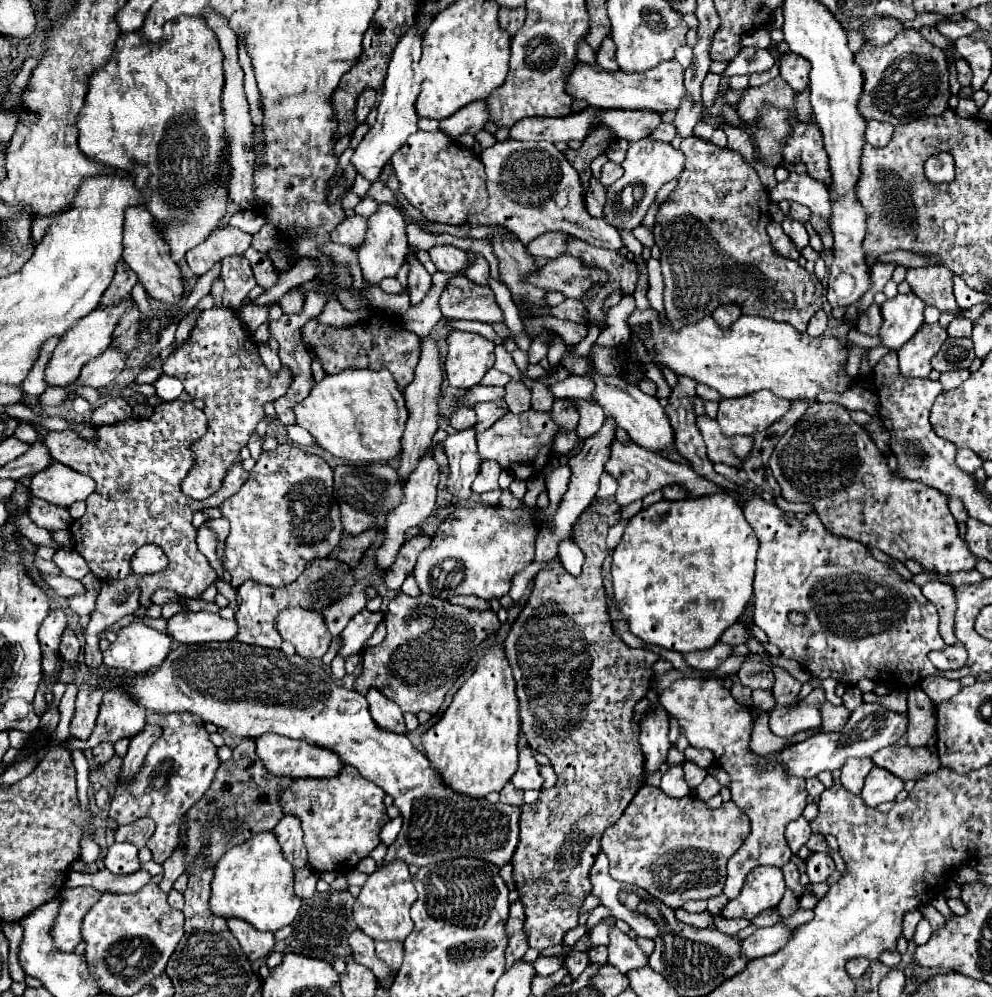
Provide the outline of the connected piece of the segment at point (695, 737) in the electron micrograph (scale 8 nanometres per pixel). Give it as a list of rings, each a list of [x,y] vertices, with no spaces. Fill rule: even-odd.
[[[681,678],[673,682],[661,696],[661,706],[671,712],[679,726],[683,728],[689,744],[693,748],[707,748],[715,754],[715,762],[729,774],[729,790],[731,800],[749,816],[751,832],[745,838],[743,846],[729,858],[727,862],[727,882],[723,892],[731,900],[741,890],[745,876],[761,864],[769,866],[783,866],[791,860],[791,852],[785,840],[785,826],[791,820],[797,820],[807,806],[807,790],[805,778],[791,776],[779,762],[763,764],[765,756],[755,754],[749,748],[751,730],[753,730],[753,712],[749,706],[739,704],[731,692],[725,688],[723,680],[709,678],[709,680],[693,680]]]

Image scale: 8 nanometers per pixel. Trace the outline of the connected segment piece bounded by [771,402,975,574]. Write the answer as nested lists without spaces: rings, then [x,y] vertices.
[[[815,402],[807,408],[801,424],[789,428],[777,442],[777,456],[771,456],[771,470],[781,486],[781,496],[787,502],[813,504],[821,522],[835,536],[871,544],[901,562],[911,558],[921,566],[943,574],[975,568],[975,556],[959,538],[957,522],[947,508],[947,498],[921,482],[905,482],[895,478],[885,456],[877,450],[869,434],[849,418],[847,408],[835,402]]]

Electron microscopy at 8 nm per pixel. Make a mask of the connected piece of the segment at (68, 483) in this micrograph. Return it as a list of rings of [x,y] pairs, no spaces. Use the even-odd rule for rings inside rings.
[[[55,462],[53,468],[47,468],[45,472],[31,476],[29,488],[35,498],[69,508],[73,502],[85,500],[93,492],[95,482],[89,476],[75,472],[73,468]]]

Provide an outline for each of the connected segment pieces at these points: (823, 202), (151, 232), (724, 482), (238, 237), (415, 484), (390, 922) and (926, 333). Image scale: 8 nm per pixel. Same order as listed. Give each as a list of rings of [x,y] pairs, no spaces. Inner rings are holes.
[[[791,172],[791,176],[785,182],[779,182],[773,190],[769,190],[771,202],[797,202],[811,210],[811,214],[823,218],[827,226],[831,224],[831,202],[829,192],[823,184],[809,178],[809,174],[797,174]]]
[[[129,206],[125,210],[125,234],[123,234],[123,260],[125,264],[139,276],[139,282],[145,286],[151,298],[165,302],[167,306],[177,306],[183,298],[183,276],[179,266],[169,256],[169,246],[157,232],[153,216],[145,210],[145,206]]]
[[[679,376],[677,384],[671,388],[669,406],[665,408],[665,414],[669,416],[675,436],[677,436],[677,450],[683,458],[689,460],[691,468],[695,472],[701,472],[701,476],[705,476],[707,480],[713,480],[715,484],[721,484],[723,488],[737,488],[735,482],[717,474],[713,470],[713,464],[707,460],[701,432],[695,426],[695,412],[693,412],[693,400],[697,396],[695,386],[697,382],[693,378]]]
[[[231,226],[217,228],[205,244],[199,244],[197,248],[191,248],[187,252],[187,264],[189,268],[201,276],[209,272],[221,258],[233,256],[233,254],[243,254],[251,246],[251,234],[241,232]]]
[[[433,446],[427,448],[417,464],[417,468],[409,474],[407,482],[405,482],[405,500],[389,514],[387,526],[385,526],[385,540],[381,544],[381,548],[377,550],[377,564],[381,570],[385,570],[389,564],[393,564],[393,556],[397,554],[397,548],[401,548],[401,544],[405,542],[405,530],[421,524],[433,510],[435,506],[435,496],[437,496],[437,484],[439,484],[439,466],[433,460]]]
[[[393,862],[369,876],[367,884],[361,888],[361,894],[353,904],[353,918],[357,926],[373,940],[405,942],[405,938],[413,930],[413,920],[409,918],[409,908],[413,900],[417,900],[417,892],[413,888],[407,864]]]
[[[939,322],[923,324],[921,330],[897,352],[901,374],[919,378],[929,376],[931,358],[939,352],[945,340],[947,340],[947,330]]]

